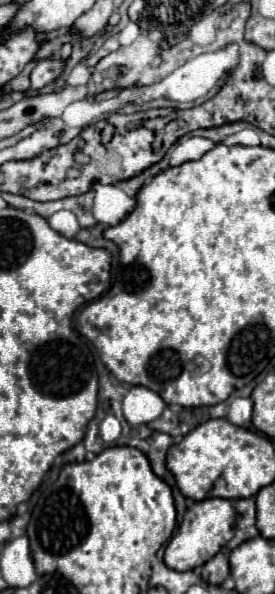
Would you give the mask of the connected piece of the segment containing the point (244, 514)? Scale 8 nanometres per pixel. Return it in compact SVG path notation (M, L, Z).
M245 498L245 500L235 500L233 504L237 510L237 528L235 528L233 540L227 544L229 550L233 550L235 546L239 546L245 540L259 536L259 530L255 526L255 500Z

